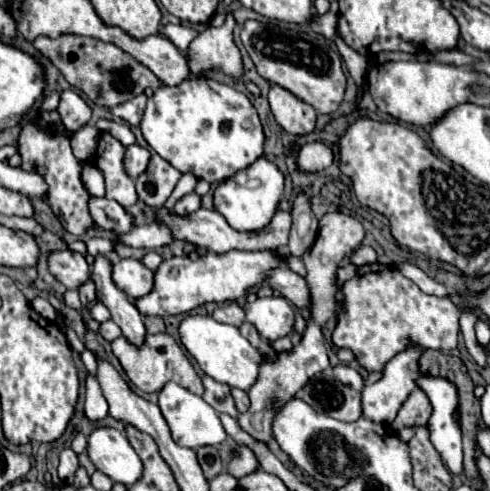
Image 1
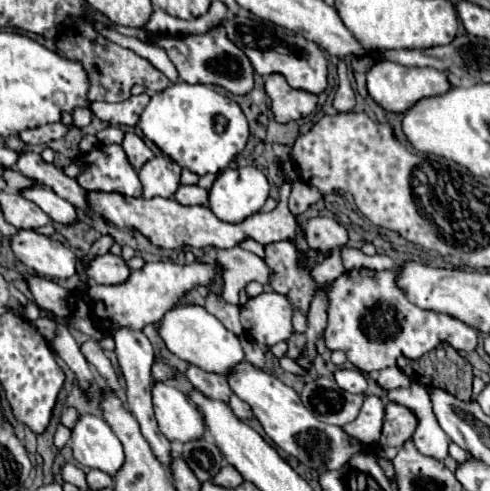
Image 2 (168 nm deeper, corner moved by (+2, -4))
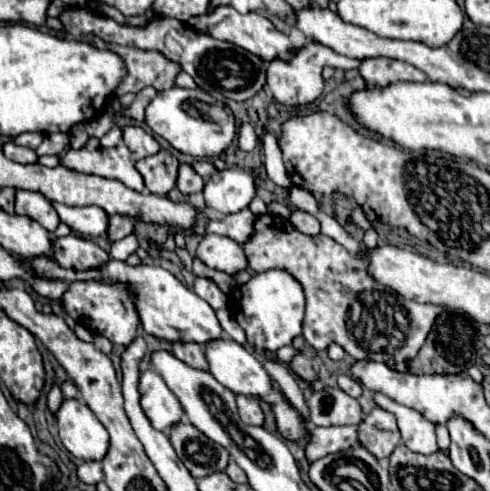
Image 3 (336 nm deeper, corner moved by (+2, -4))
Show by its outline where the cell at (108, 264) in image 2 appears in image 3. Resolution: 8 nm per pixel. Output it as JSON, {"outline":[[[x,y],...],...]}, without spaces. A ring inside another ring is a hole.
{"outline":[[[69,234],[65,238],[53,238],[53,258],[63,268],[99,268],[109,260],[109,254],[95,242]]]}

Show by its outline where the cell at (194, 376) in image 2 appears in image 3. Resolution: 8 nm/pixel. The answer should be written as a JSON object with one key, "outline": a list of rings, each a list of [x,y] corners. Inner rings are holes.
{"outline":[[[173,342],[173,354],[193,368],[209,370],[209,364],[203,356],[203,346],[197,342]]]}

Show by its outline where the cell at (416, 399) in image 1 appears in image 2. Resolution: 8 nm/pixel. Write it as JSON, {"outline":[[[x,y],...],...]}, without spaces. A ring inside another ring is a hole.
{"outline":[[[389,402],[385,406],[385,424],[383,424],[383,434],[381,434],[381,446],[403,446],[413,432],[417,430],[417,416],[395,402]]]}

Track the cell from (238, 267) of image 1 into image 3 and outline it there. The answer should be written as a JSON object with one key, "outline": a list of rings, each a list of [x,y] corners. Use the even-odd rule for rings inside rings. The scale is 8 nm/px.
{"outline":[[[71,282],[61,296],[63,310],[79,324],[85,324],[93,334],[109,338],[113,344],[131,344],[137,336],[139,316],[133,304],[133,298],[123,284],[103,284],[103,282]]]}

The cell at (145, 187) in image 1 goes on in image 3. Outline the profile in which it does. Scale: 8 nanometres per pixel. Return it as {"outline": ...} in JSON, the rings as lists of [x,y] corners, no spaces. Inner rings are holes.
{"outline":[[[159,150],[157,154],[135,162],[135,170],[143,176],[145,186],[157,196],[165,196],[175,188],[177,166],[179,160],[169,150]]]}

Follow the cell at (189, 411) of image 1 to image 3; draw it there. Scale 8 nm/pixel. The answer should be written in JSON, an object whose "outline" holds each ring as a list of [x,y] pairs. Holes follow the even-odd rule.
{"outline":[[[145,370],[139,376],[139,394],[141,394],[141,408],[149,418],[151,426],[167,432],[173,424],[177,424],[183,416],[183,408],[177,396],[167,388],[165,380],[153,372]]]}

